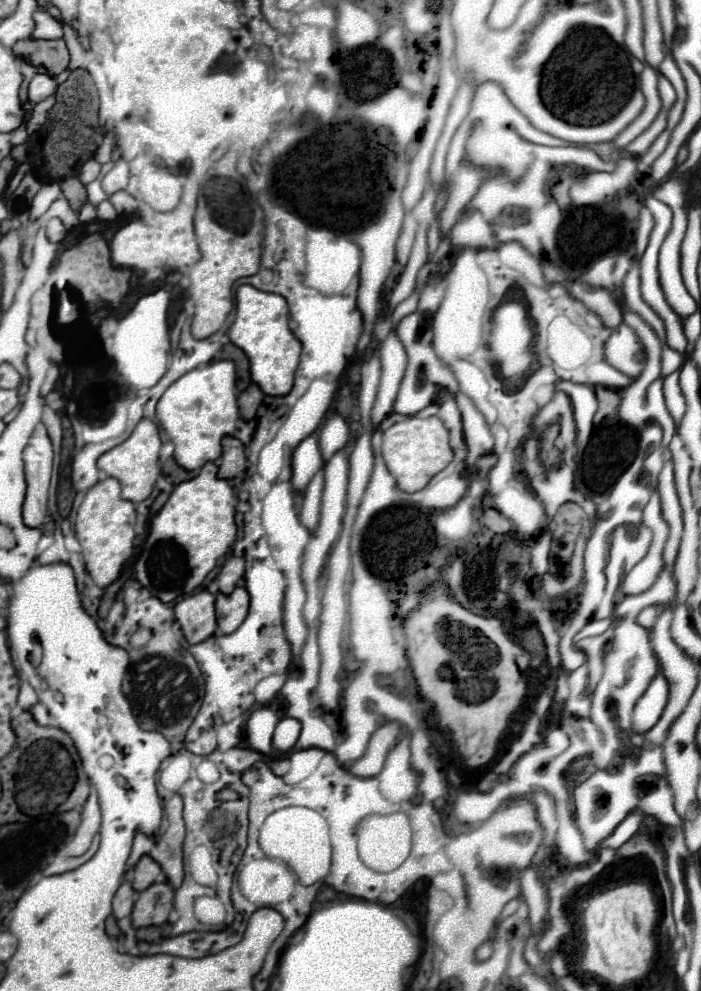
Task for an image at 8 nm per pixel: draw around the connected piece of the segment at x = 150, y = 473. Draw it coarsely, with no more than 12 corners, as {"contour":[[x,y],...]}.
{"contour":[[140,420],[122,444],[98,458],[120,482],[124,500],[152,494],[160,442],[156,424]]}

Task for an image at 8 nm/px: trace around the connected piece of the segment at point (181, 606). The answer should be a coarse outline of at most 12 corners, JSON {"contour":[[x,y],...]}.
{"contour":[[214,596],[180,600],[174,616],[188,644],[216,632]]}

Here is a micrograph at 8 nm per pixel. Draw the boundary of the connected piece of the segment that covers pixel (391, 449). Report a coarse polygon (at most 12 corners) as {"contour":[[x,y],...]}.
{"contour":[[438,416],[384,432],[386,472],[418,492],[452,462]]}

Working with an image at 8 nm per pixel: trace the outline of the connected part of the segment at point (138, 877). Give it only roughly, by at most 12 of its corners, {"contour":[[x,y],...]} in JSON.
{"contour":[[142,856],[134,870],[134,890],[146,890],[160,878],[160,864]]}

